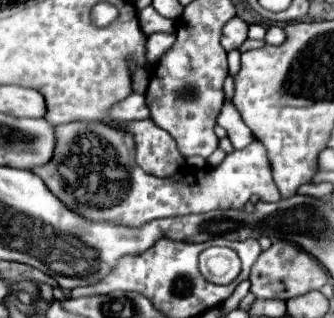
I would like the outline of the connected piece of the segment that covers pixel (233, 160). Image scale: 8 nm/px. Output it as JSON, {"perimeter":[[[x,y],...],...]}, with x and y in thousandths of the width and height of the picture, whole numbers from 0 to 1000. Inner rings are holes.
{"perimeter":[[[216,381],[174,393],[162,425],[174,443],[156,506],[96,544],[108,544],[198,651],[263,695],[425,714],[473,682],[602,673],[635,657],[731,657],[760,607],[778,613],[784,632],[838,626],[832,588],[814,563],[808,506],[796,494],[796,462],[778,443],[677,487],[653,525],[593,531],[551,519],[521,557],[473,560],[443,550],[401,513],[401,437],[389,412],[341,406],[287,381]],[[335,506],[377,506],[371,544],[389,557],[335,557]]]}

